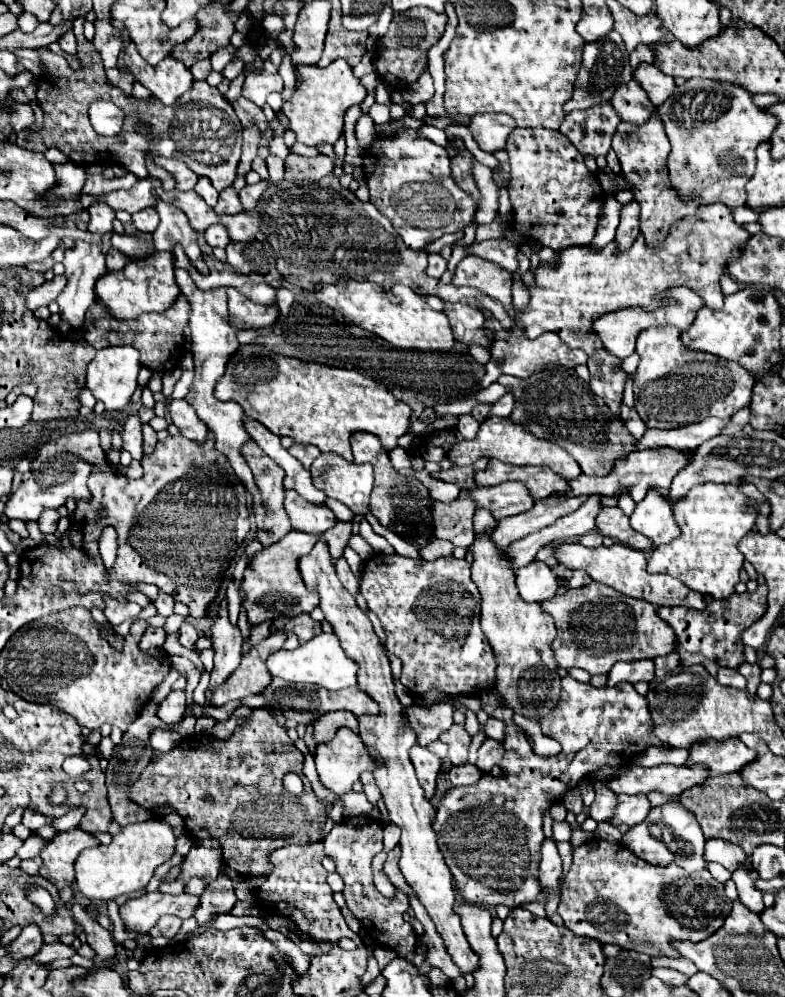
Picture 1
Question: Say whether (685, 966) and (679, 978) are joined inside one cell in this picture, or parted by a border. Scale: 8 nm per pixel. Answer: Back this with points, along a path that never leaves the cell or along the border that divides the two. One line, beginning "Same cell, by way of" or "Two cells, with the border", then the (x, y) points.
Two cells, with the border (654, 969), (675, 969), (676, 971), (679, 971), (680, 973), (683, 973), (684, 975), (687, 975), (689, 977)

